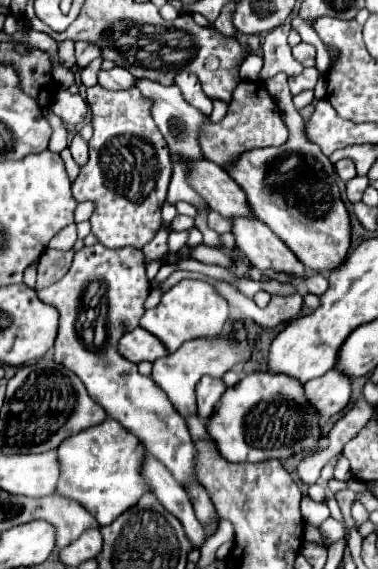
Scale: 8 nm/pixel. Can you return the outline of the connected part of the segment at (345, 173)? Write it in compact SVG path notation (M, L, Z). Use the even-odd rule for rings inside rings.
M340 160L340 162L336 162L336 174L344 180L344 182L348 182L348 180L352 180L354 176L356 176L356 170L354 170L354 164L352 164L352 160Z

